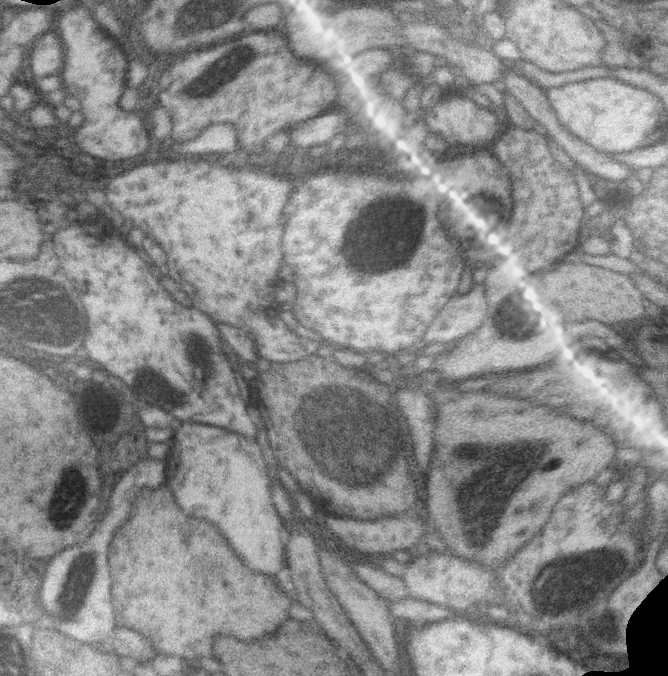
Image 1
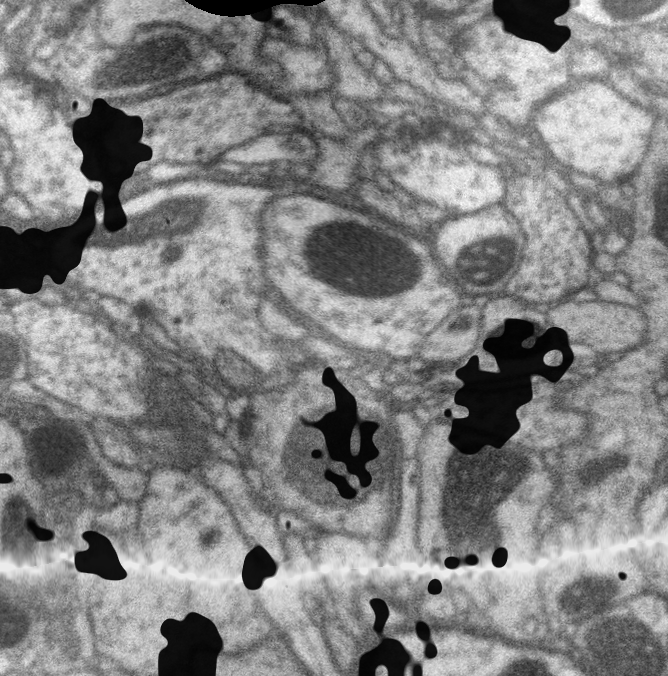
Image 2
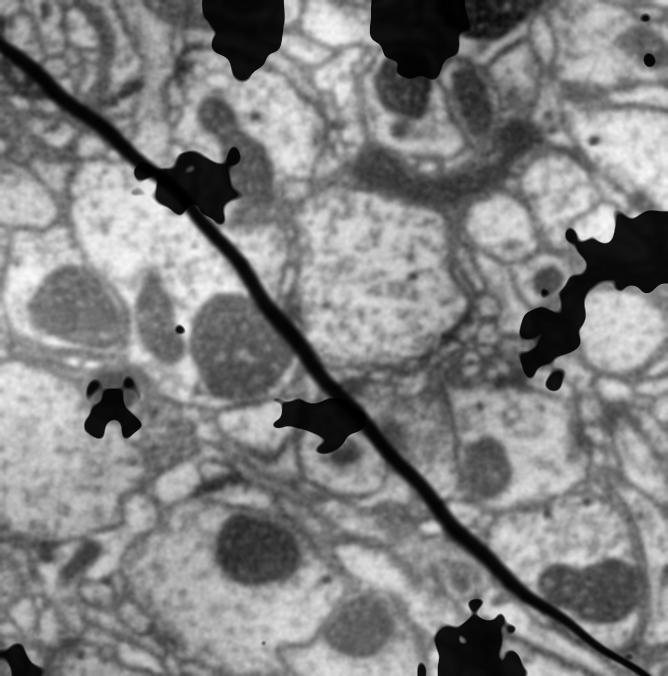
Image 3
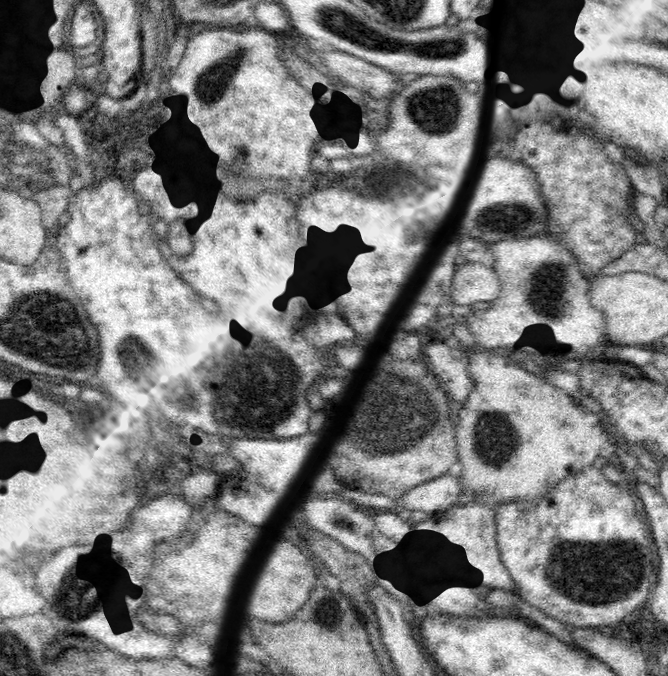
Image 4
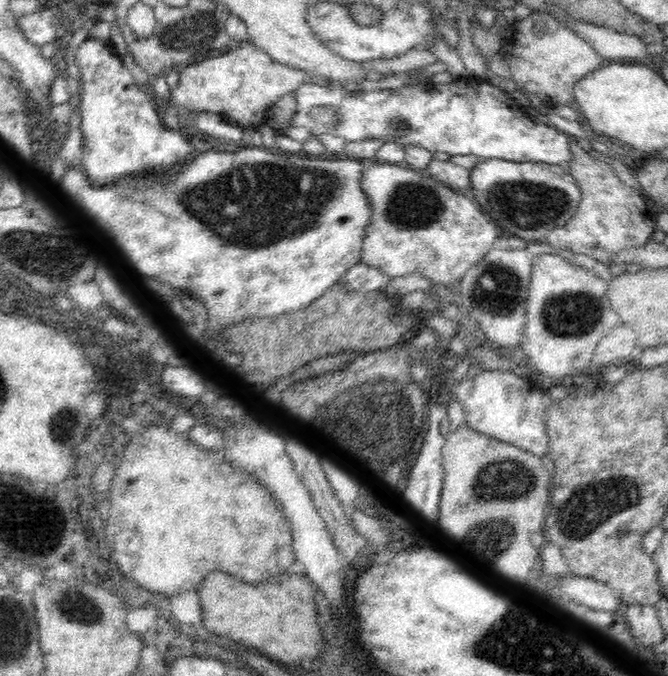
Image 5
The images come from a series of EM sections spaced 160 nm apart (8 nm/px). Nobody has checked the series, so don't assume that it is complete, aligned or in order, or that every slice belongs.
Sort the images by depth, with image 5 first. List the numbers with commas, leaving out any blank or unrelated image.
5, 2, 1, 4, 3

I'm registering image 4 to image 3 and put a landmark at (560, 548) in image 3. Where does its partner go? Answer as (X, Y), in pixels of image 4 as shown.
(564, 522)

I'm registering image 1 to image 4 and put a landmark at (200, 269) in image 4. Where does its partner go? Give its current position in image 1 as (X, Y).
(177, 260)

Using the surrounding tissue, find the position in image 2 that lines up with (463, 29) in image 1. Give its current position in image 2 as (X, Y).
(423, 82)

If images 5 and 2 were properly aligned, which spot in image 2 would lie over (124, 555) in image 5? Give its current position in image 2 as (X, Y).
(94, 634)

